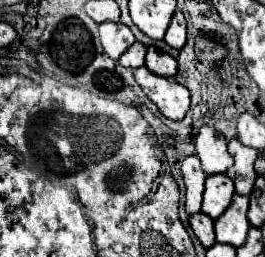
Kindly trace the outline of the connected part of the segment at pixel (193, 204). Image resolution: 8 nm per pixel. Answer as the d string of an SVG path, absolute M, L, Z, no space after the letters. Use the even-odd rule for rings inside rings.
M188 156L182 162L182 176L186 184L186 214L198 214L202 206L202 192L204 192L204 180L206 174L200 166L200 160L196 156Z

